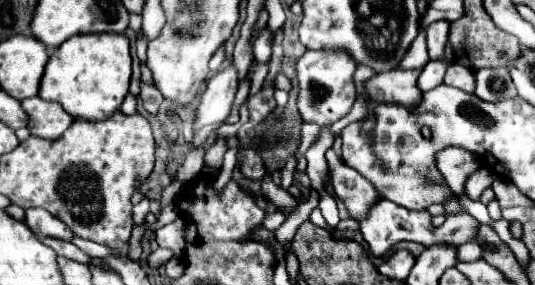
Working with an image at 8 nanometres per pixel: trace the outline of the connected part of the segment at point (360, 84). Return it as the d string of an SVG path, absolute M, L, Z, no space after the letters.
M358 66L358 70L354 72L354 82L356 82L356 90L358 94L364 94L364 82L374 76L374 70L370 70L370 66Z

